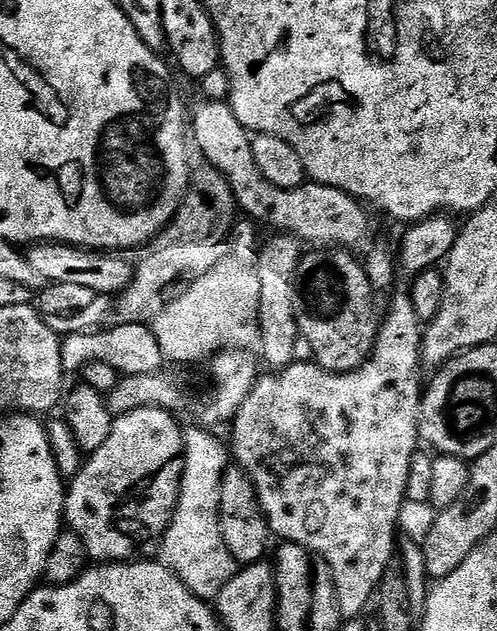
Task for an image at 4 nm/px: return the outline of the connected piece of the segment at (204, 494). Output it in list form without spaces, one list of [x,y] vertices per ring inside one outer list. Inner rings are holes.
[[[204,444],[200,448],[200,464],[185,463],[184,476],[180,479],[180,497],[176,509],[172,511],[172,520],[164,531],[164,538],[158,545],[158,556],[163,564],[184,583],[200,600],[215,601],[216,595],[234,578],[238,565],[230,550],[226,550],[226,542],[222,542],[220,529],[220,480],[230,460],[227,447],[220,444]]]

